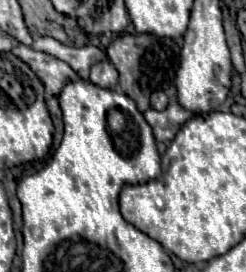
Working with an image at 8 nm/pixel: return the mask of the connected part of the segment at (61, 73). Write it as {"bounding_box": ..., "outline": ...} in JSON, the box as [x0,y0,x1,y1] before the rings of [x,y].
{"bounding_box":[16,46,76,96],"outline":[[[18,46],[16,56],[32,68],[32,72],[44,84],[44,88],[48,92],[52,92],[54,96],[62,90],[62,86],[64,86],[64,82],[68,78],[76,76],[74,70],[66,62],[62,62],[62,60],[58,60],[54,56],[48,56],[44,52],[36,52],[36,50],[28,48],[28,46]]]}

